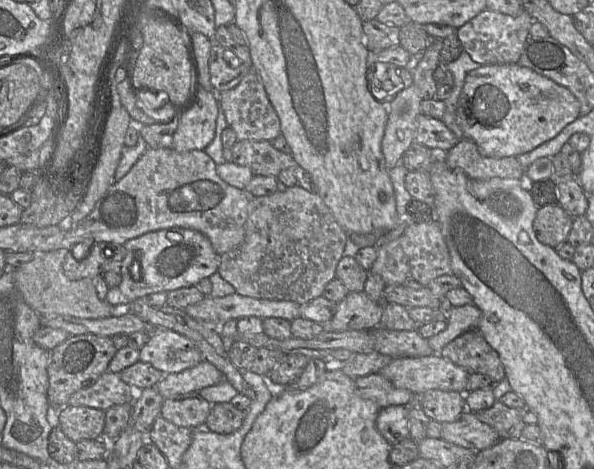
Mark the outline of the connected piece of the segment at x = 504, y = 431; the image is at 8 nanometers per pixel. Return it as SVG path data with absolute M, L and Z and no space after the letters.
M500 400L490 408L475 414L482 422L492 427L500 439L520 438L526 426L520 415L520 409L508 407Z

